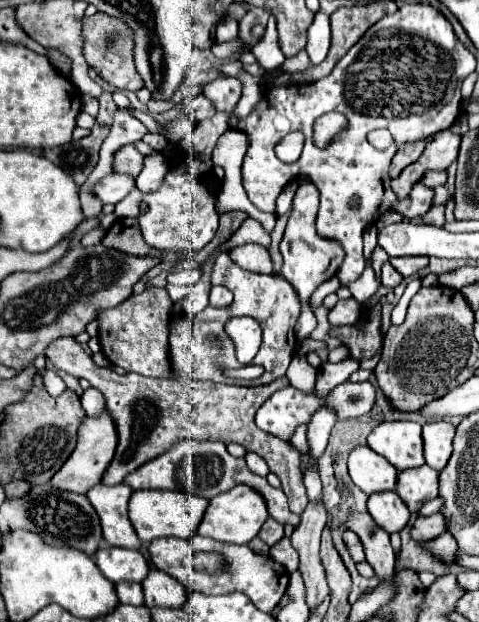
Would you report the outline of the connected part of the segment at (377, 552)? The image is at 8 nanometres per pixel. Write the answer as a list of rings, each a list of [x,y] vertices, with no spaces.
[[[349,513],[345,527],[361,539],[365,549],[365,559],[373,565],[381,579],[389,579],[395,569],[395,551],[389,543],[389,533],[383,531],[369,513]]]

